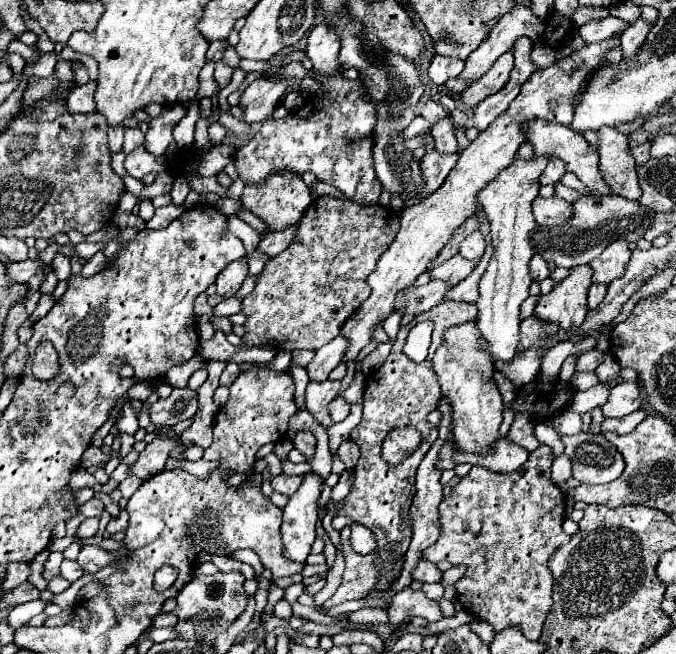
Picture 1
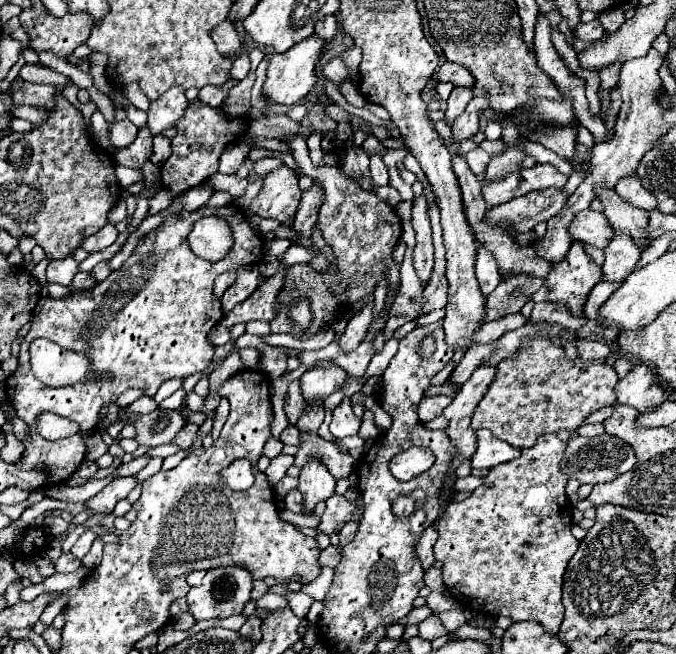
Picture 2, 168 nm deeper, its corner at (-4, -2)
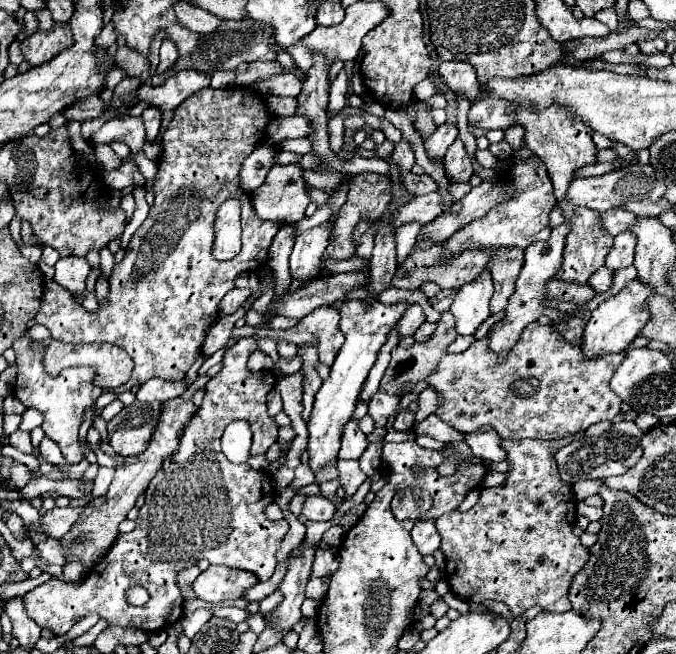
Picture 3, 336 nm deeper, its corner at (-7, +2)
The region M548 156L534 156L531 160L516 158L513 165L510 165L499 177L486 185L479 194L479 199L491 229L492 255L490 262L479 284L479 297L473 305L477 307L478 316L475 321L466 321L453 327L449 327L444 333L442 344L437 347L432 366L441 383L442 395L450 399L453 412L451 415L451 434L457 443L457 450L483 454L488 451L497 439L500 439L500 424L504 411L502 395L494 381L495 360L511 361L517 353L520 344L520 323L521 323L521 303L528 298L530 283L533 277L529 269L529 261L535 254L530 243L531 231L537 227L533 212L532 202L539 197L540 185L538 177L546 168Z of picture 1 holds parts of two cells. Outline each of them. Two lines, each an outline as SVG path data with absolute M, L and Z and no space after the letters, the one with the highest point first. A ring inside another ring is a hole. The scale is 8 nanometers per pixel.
M534 156L531 160L516 158L499 177L486 185L479 199L491 229L492 255L479 284L479 297L473 305L477 307L477 326L486 339L485 347L491 361L511 361L520 344L521 303L528 298L533 277L529 261L535 254L530 243L531 231L537 227L532 202L539 197L538 177L546 168L548 156Z
M477 320L466 321L453 327L449 327L444 333L442 344L437 347L434 358L432 358L432 366L441 383L442 395L450 399L453 412L451 415L451 434L453 440L457 443L457 450L473 452L474 454L483 454L488 451L497 439L500 439L500 424L502 423L502 415L504 411L504 403L502 395L494 381L495 365L491 361L490 353L485 348L487 346L486 339L482 338L480 330L478 330Z

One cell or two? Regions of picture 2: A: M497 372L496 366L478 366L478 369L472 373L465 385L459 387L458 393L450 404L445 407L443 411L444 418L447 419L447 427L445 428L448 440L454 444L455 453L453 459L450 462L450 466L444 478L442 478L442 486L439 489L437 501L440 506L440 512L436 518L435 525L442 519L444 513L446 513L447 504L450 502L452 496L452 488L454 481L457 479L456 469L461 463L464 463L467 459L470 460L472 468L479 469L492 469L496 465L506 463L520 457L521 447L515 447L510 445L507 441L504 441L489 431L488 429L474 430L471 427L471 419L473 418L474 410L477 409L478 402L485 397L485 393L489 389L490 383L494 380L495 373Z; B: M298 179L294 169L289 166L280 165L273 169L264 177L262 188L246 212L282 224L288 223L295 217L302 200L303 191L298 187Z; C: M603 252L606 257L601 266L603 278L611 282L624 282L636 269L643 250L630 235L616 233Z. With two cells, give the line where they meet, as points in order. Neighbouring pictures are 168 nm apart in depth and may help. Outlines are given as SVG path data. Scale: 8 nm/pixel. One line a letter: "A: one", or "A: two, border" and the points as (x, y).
A: two, border (475, 431), (475, 448), (469, 459)
B: one
C: one

